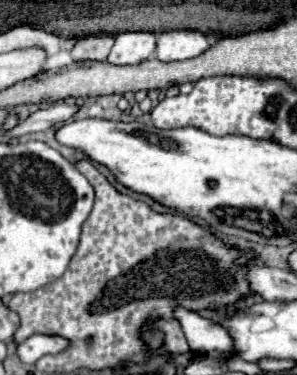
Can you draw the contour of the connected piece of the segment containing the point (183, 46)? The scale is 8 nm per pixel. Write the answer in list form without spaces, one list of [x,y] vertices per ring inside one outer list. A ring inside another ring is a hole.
[[[172,30],[172,32],[160,32],[158,34],[158,46],[156,46],[156,58],[162,62],[176,62],[176,60],[188,60],[204,54],[210,50],[208,36],[196,30]]]

